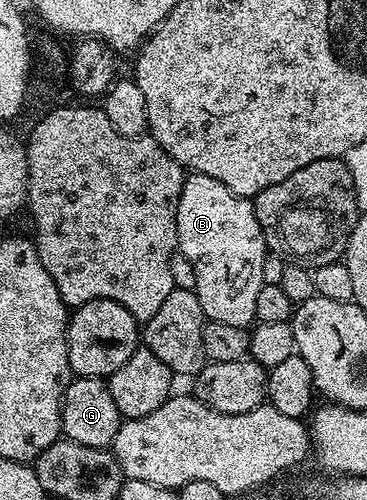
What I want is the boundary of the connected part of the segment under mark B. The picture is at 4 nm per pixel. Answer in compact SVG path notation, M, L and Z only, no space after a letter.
M190 172L181 183L181 198L179 199L179 207L177 208L177 248L180 256L185 256L186 263L193 268L193 282L191 282L191 285L199 299L199 307L203 307L206 318L210 322L227 323L228 326L239 328L252 326L255 321L255 298L259 296L261 288L266 285L263 279L263 263L267 256L265 232L261 229L259 219L255 219L252 200L248 197L241 197L235 191L231 191L223 183L219 183L219 179L211 179L211 175Z

